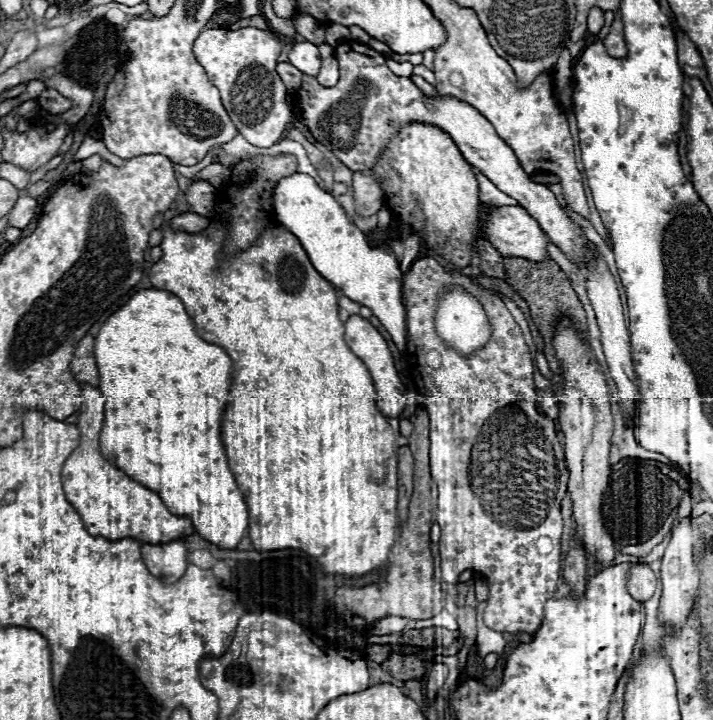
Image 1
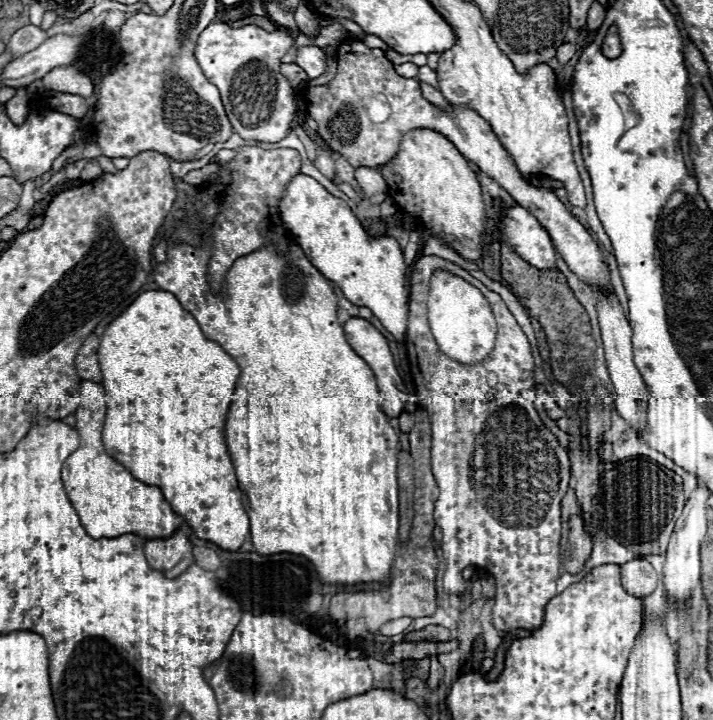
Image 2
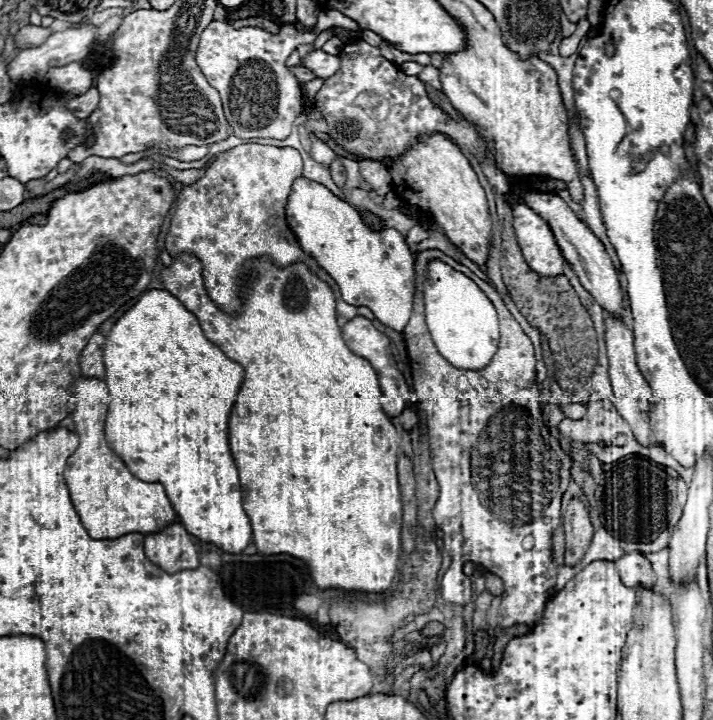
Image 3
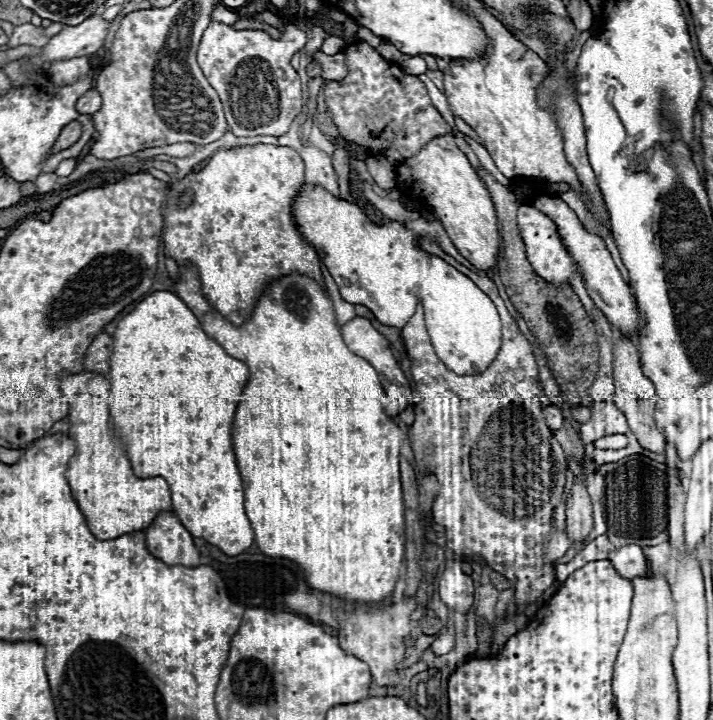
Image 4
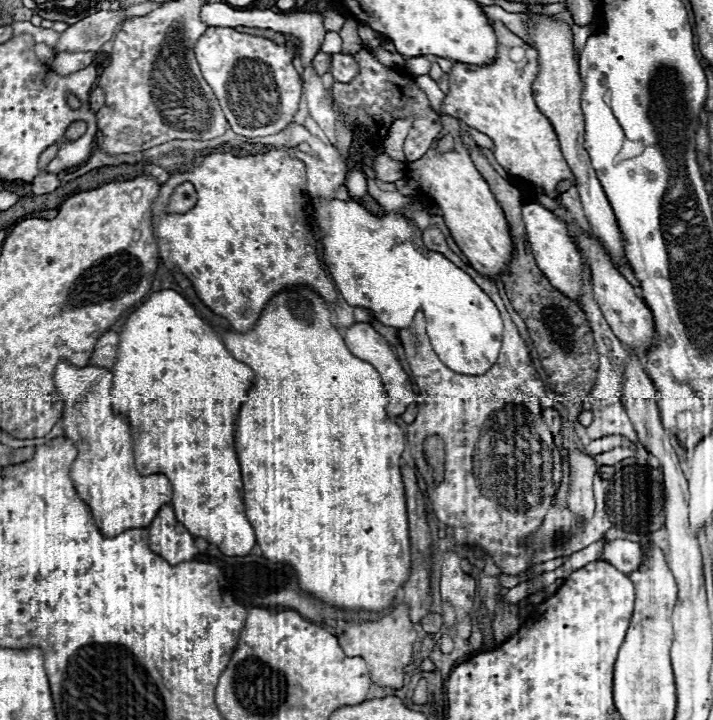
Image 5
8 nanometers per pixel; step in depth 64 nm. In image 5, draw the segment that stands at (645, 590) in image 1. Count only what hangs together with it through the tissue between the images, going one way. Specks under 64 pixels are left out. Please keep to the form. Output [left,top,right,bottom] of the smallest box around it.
[602,540,644,574]

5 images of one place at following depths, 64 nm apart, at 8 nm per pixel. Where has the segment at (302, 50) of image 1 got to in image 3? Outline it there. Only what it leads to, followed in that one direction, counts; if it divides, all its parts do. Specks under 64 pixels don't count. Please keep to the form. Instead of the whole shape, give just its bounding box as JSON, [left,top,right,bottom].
[302,48,340,80]

